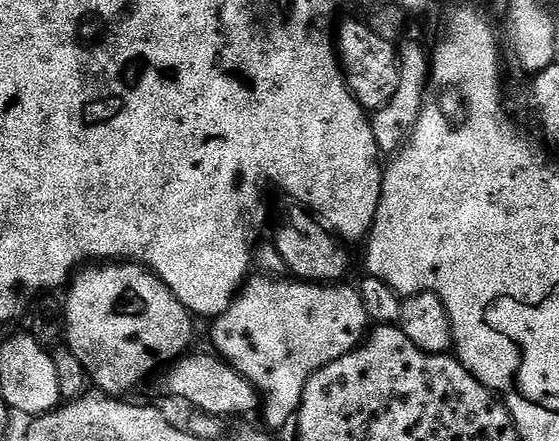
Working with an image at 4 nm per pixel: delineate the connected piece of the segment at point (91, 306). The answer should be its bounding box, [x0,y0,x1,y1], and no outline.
[62,261,193,397]

